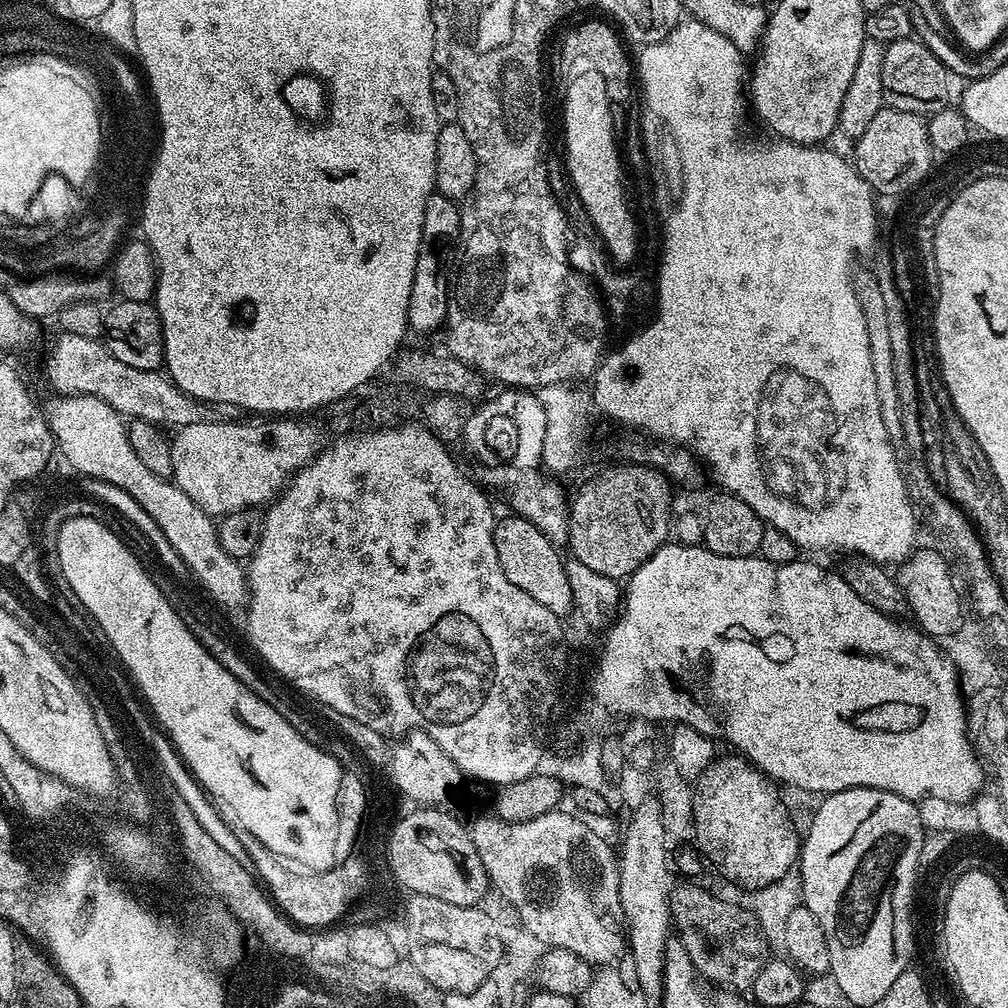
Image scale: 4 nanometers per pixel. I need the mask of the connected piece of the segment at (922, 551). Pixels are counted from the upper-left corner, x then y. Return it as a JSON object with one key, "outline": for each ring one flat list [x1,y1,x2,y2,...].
{"outline":[[917,547,912,555,899,565,895,577,900,584,902,594,906,594,906,602,912,611,911,619,915,621,921,632,937,638,953,634,962,626,964,608,962,607,962,593,957,587,957,577,949,561,935,548]]}

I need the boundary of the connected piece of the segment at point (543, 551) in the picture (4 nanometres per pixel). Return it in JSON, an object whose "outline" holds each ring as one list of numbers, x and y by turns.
{"outline":[[515,514,499,517,494,530,494,548,502,572,514,586,537,599,551,613,561,618,573,611,573,594,566,574,563,555,559,555,557,545,553,544,528,519]]}

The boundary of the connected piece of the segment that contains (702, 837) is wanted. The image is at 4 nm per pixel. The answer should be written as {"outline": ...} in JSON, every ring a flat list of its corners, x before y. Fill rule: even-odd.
{"outline":[[721,755,713,760,695,781,696,794,691,797,694,839,696,838,694,844,702,853,703,859,719,871,725,880,742,882,742,886,748,888,768,887,771,883,778,882,790,869,797,867,802,836,799,831,796,833,796,824,788,817,788,808,780,797,781,789,774,781,743,756,731,755]]}

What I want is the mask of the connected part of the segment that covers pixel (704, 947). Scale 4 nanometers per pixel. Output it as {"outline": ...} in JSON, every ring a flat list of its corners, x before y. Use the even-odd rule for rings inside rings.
{"outline":[[696,888,675,889,669,904,675,929,684,931,692,960,696,960,693,966,704,969,703,979,724,988,720,990,751,989,764,956,764,941,760,939,749,915,712,900]]}

